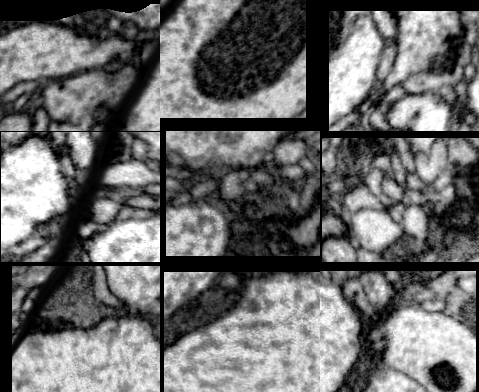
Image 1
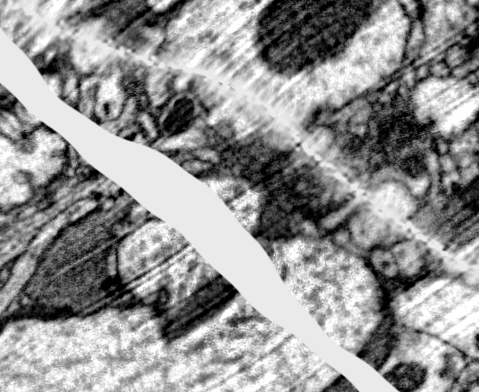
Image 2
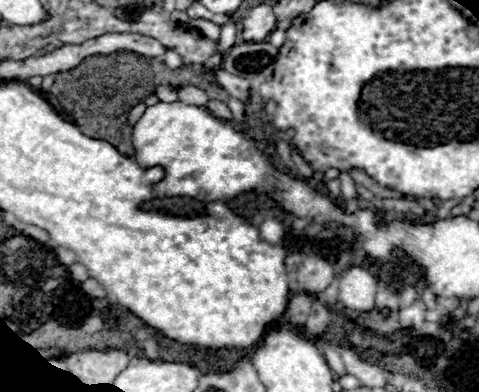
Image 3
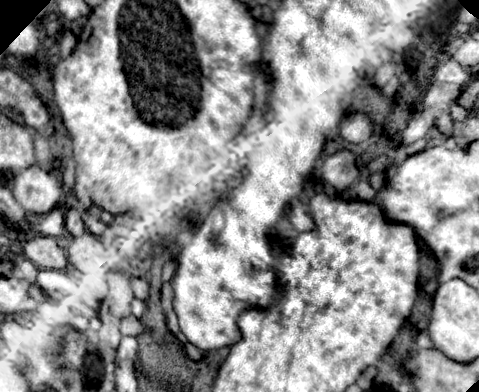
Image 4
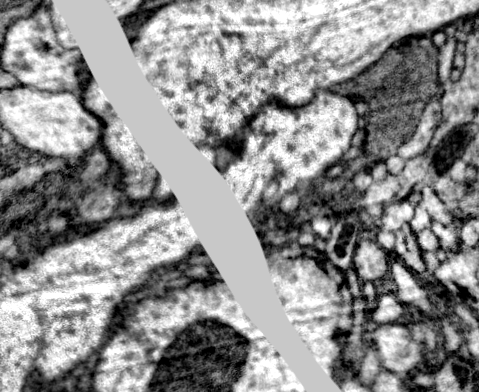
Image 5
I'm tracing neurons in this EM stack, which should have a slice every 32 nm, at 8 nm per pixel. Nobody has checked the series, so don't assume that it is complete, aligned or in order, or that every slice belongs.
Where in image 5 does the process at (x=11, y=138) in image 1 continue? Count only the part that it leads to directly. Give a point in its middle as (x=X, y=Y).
(x=472, y=232)

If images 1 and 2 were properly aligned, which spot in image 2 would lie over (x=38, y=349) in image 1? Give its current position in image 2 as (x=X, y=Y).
(x=27, y=335)

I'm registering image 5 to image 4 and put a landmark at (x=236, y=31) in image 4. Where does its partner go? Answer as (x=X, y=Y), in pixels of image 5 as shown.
(x=116, y=364)

